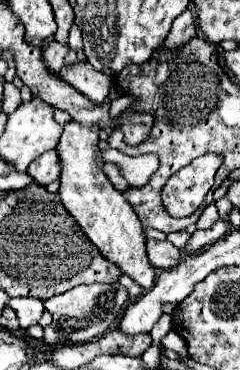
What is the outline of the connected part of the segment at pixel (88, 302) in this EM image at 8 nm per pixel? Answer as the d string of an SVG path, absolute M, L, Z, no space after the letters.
M80 284L72 290L48 298L44 302L46 310L52 314L52 324L44 328L44 342L48 346L58 344L82 344L92 338L100 338L104 332L112 328L112 324L118 322L122 314L122 306L128 302L128 290L124 286L116 284Z

